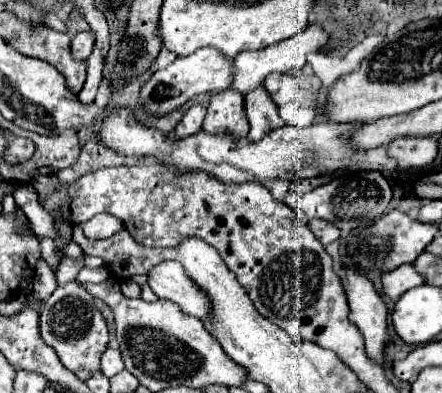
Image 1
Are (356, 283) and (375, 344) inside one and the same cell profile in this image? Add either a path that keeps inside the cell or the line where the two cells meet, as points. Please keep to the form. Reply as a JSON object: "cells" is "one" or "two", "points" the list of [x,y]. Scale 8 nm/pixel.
{"cells":"one","points":[[373,329]]}

